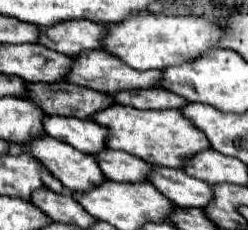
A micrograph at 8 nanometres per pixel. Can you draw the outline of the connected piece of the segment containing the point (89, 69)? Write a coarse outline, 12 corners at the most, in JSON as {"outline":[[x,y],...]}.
{"outline":[[100,50],[72,60],[66,82],[114,94],[154,88],[158,70],[134,70]]}

